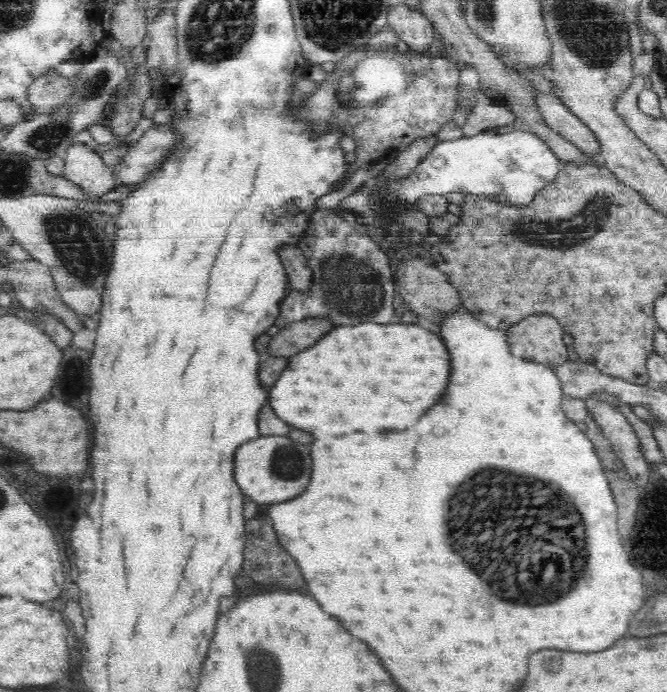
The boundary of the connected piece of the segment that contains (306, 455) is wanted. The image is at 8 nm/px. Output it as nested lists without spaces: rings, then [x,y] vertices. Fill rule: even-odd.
[[[262,436],[244,443],[234,455],[234,480],[252,502],[283,503],[304,492],[310,482],[312,460],[308,444],[298,444],[284,436]]]

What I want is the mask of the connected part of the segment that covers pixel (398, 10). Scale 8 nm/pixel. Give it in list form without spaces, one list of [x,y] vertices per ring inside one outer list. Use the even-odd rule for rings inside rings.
[[[403,3],[391,7],[388,13],[387,26],[398,34],[409,50],[428,51],[434,40],[433,24],[418,10]]]

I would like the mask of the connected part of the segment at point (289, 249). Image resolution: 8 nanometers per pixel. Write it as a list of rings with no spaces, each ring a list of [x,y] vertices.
[[[282,245],[278,254],[291,288],[298,291],[308,290],[312,282],[312,271],[305,254],[296,245]]]

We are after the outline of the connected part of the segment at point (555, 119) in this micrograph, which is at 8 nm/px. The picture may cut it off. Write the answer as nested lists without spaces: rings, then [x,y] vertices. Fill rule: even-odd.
[[[538,93],[535,97],[537,109],[550,129],[579,147],[588,157],[600,153],[600,141],[555,95]]]

